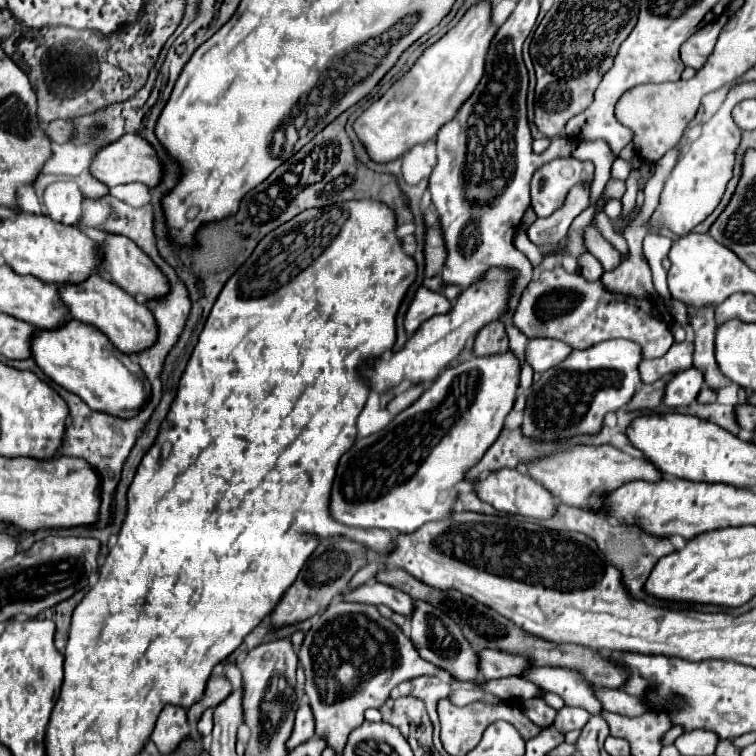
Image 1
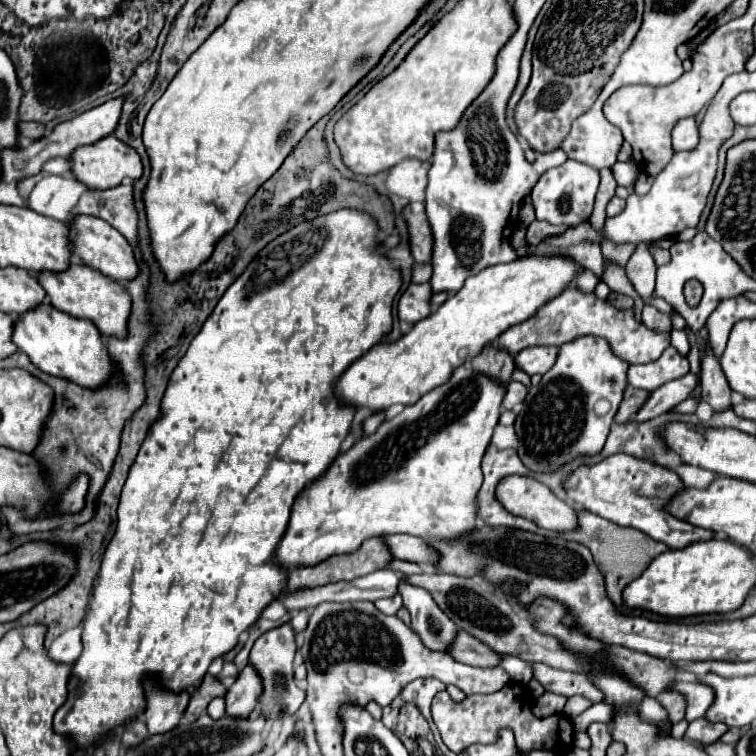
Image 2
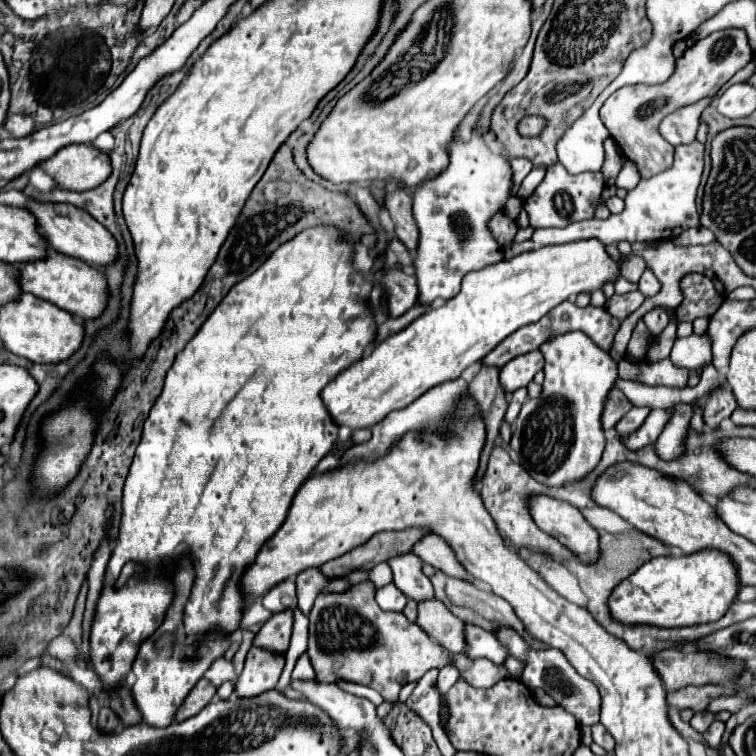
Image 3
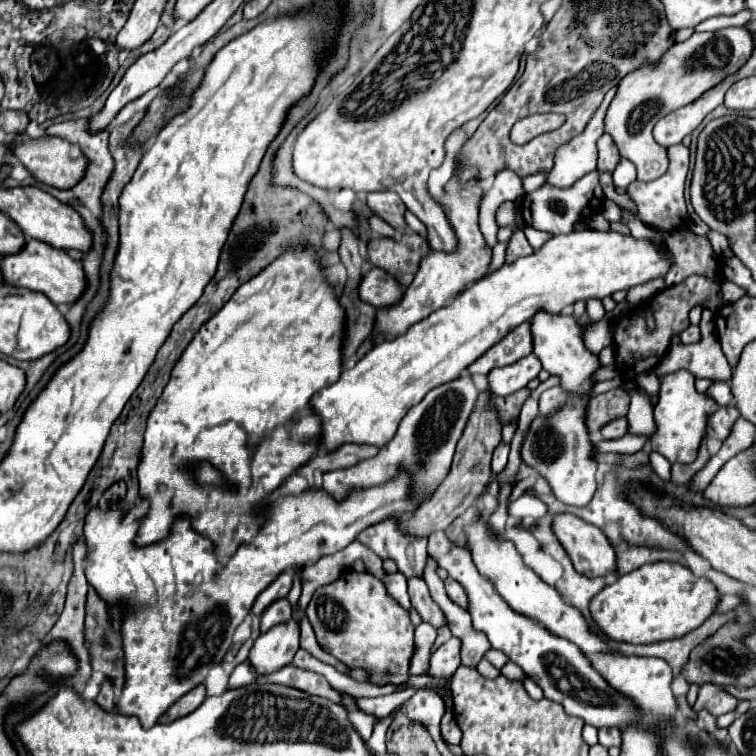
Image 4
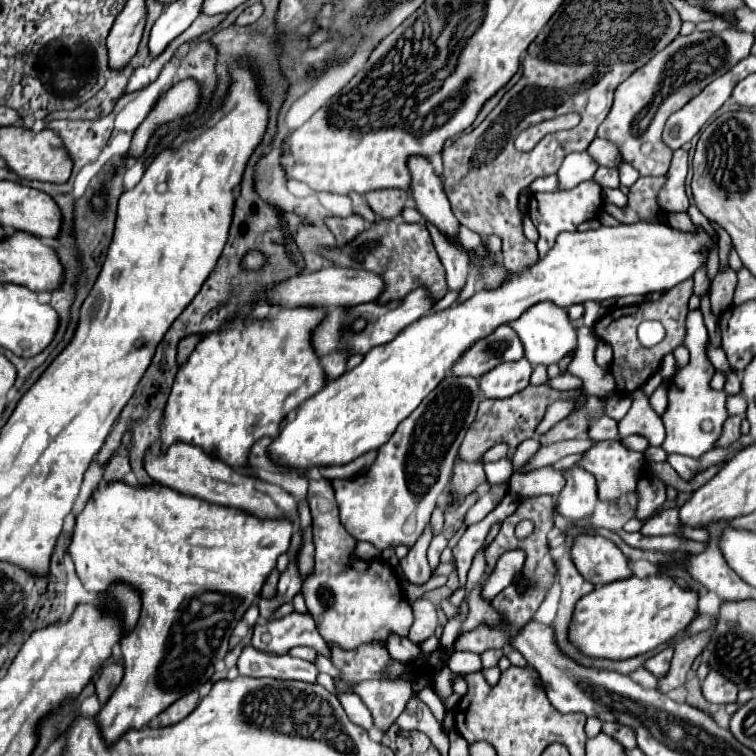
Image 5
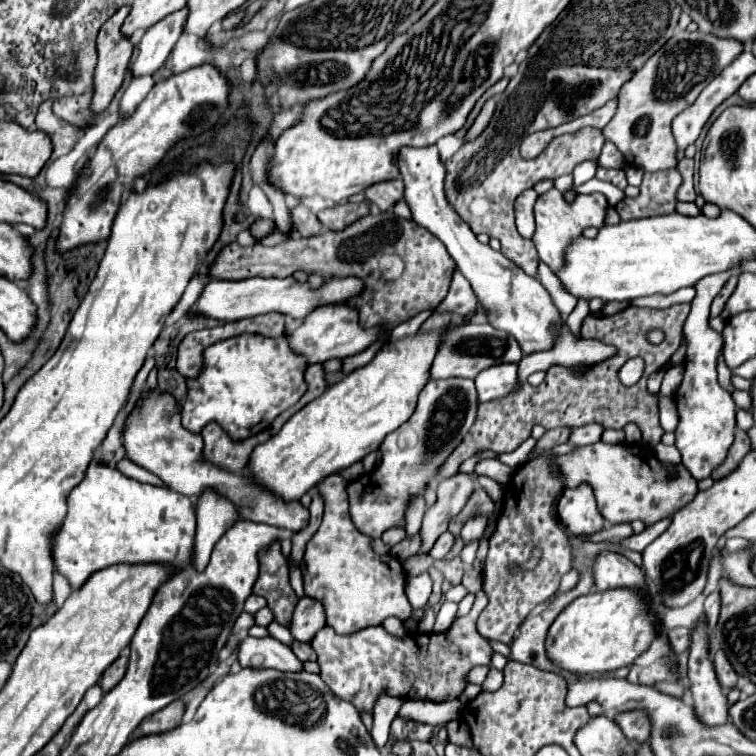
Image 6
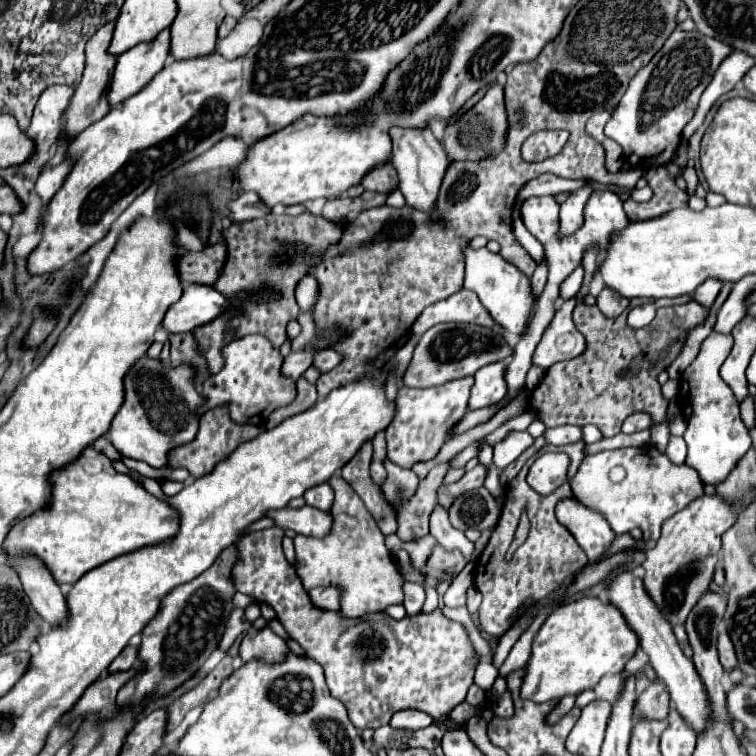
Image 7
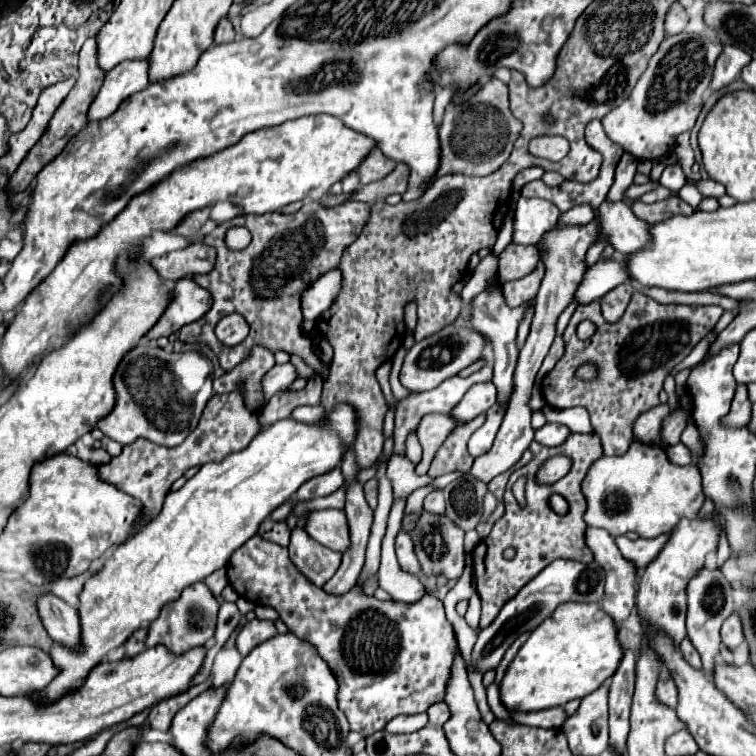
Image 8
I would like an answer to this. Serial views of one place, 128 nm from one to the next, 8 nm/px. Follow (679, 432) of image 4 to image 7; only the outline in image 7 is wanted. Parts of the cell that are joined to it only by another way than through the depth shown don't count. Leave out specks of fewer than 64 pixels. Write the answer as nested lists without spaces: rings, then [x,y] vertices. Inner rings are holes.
[[[706,280],[694,292],[694,300],[700,302],[702,306],[712,306],[714,300],[716,300],[716,296],[718,296],[718,292],[720,292],[720,288],[722,288],[722,282],[718,282],[718,280]],[[712,332],[702,342],[696,360],[682,374],[678,390],[678,404],[688,422],[688,430],[684,434],[684,440],[688,444],[686,464],[692,466],[702,476],[704,484],[712,486],[718,486],[734,470],[734,464],[738,464],[738,460],[742,460],[742,456],[752,446],[750,432],[740,418],[738,402],[730,392],[728,384],[720,376],[720,366],[732,352],[732,346],[734,346],[732,334]]]

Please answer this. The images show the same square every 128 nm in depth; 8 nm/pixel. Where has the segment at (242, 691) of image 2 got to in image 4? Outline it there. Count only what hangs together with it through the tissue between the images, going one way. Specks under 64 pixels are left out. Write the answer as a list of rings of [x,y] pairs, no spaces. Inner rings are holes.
[[[292,618],[286,624],[278,624],[258,636],[250,650],[250,664],[258,674],[270,674],[292,662],[300,648],[300,626]]]

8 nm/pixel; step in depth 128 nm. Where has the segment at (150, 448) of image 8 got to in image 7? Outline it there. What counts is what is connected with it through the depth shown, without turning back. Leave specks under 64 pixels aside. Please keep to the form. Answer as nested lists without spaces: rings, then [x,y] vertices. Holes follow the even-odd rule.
[[[226,404],[218,406],[218,408],[212,408],[208,412],[202,414],[200,418],[200,430],[196,434],[196,438],[190,442],[190,444],[182,444],[174,450],[168,452],[168,466],[172,470],[176,468],[186,468],[188,472],[192,472],[194,478],[200,478],[208,472],[212,472],[212,468],[228,458],[228,454],[232,454],[242,442],[250,440],[250,438],[256,438],[260,434],[260,428],[258,426],[250,426],[250,424],[234,424],[234,420],[230,420],[230,412],[226,408]]]

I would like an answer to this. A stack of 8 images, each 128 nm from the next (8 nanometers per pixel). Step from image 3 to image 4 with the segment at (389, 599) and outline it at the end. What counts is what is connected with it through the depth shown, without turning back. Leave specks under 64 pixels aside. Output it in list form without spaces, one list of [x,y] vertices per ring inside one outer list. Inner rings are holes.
[[[394,572],[394,574],[386,574],[382,578],[382,582],[386,584],[388,588],[388,594],[398,600],[406,610],[410,610],[410,598],[408,598],[408,592],[406,592],[406,578],[402,576],[402,572]]]

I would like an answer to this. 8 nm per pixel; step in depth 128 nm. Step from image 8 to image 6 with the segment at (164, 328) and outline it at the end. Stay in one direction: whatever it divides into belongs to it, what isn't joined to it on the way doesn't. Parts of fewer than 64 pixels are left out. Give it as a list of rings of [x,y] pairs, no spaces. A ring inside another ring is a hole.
[[[292,276],[290,278],[246,278],[246,280],[212,280],[198,300],[186,310],[188,316],[206,316],[220,322],[232,322],[242,318],[252,318],[268,312],[282,312],[292,316],[294,320],[304,320],[314,308],[324,304],[334,304],[334,300],[346,300],[348,296],[356,296],[362,290],[362,280],[358,278],[334,278],[324,282],[316,292],[310,290],[308,282],[300,284]]]

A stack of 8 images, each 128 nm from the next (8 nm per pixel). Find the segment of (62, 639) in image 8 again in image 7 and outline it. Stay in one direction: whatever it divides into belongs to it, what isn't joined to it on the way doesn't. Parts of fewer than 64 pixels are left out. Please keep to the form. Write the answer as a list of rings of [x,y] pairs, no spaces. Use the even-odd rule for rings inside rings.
[[[26,556],[14,560],[18,566],[20,580],[26,590],[32,588],[32,592],[26,592],[32,598],[34,610],[50,624],[66,624],[68,620],[68,608],[66,608],[66,596],[60,592],[60,586],[52,580],[50,572],[46,572],[44,564],[38,562],[38,558]]]

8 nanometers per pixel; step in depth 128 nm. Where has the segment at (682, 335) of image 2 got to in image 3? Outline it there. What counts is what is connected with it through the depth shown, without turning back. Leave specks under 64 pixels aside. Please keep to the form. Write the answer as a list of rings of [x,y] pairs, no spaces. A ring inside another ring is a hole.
[[[692,334],[690,338],[678,338],[670,352],[670,360],[678,368],[702,370],[706,364],[712,364],[712,340],[706,334]]]

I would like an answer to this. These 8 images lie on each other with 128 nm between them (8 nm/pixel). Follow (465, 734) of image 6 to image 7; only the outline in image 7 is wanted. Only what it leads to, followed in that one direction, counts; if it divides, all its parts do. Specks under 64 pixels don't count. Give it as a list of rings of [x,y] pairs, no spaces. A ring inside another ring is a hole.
[[[282,528],[258,530],[246,534],[236,544],[238,560],[232,568],[234,586],[238,592],[256,598],[256,602],[272,606],[290,638],[294,638],[312,660],[322,664],[330,694],[346,706],[352,724],[358,730],[376,730],[380,726],[386,726],[394,712],[414,708],[430,714],[435,721],[444,722],[445,730],[462,726],[448,722],[446,718],[456,704],[464,702],[474,678],[474,646],[464,626],[448,620],[440,608],[428,614],[418,612],[414,616],[404,616],[402,620],[394,620],[386,612],[366,614],[358,620],[344,620],[342,616],[334,616],[332,612],[322,612],[322,608],[314,608],[314,604],[310,604],[310,596],[296,576],[294,566],[290,566],[290,562],[286,560],[282,552],[282,536]]]

